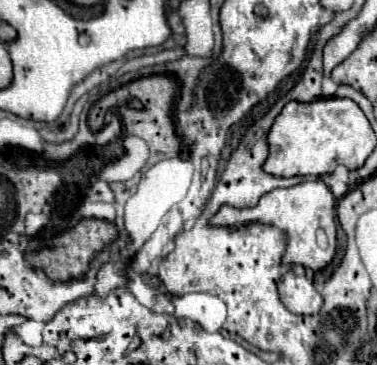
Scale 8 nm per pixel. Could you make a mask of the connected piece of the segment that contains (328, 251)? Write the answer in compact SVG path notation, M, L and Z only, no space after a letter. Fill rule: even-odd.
M307 180L291 188L277 188L265 194L253 208L221 206L219 212L209 220L211 226L241 228L251 222L269 224L279 228L287 238L287 248L281 264L301 264L309 270L323 270L335 256L337 248L337 226L335 226L335 196L323 180Z

